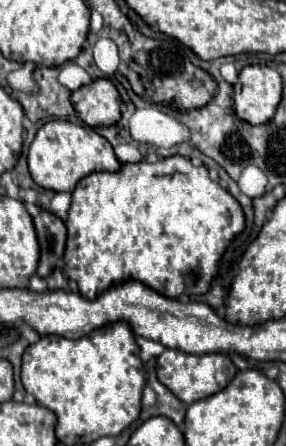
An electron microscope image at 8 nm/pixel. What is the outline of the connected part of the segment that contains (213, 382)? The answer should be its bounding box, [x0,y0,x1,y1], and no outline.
[157,348,237,404]

